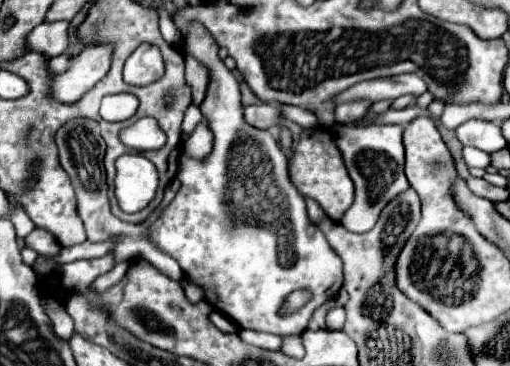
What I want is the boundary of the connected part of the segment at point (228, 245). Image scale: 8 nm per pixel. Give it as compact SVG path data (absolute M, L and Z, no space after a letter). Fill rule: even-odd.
M191 25L189 27L189 35L187 35L187 53L197 57L211 73L211 83L209 83L209 91L207 91L207 99L201 103L201 111L203 111L203 119L207 121L207 127L211 129L213 133L213 149L207 157L203 159L193 159L189 155L181 155L181 161L179 161L179 171L177 171L177 179L181 181L181 189L177 193L177 197L171 201L171 205L165 209L163 217L151 227L151 241L163 249L167 255L171 255L179 267L183 269L185 277L189 277L193 283L201 285L203 291L205 291L205 301L211 303L217 311L221 311L223 315L227 315L229 319L233 319L235 323L239 323L243 329L253 329L253 331L265 331L265 333L275 333L275 335L301 335L305 329L307 329L307 323L313 315L313 311L317 307L321 307L331 295L335 295L341 285L343 285L343 271L341 271L341 259L339 255L335 255L335 251L331 249L331 245L327 243L327 239L323 237L323 233L309 221L307 217L307 211L305 211L305 199L299 197L299 193L295 191L295 187L291 185L289 177L287 177L287 157L283 155L283 151L277 147L277 141L273 139L273 135L269 131L261 131L261 129L255 129L251 125L247 125L243 121L243 105L241 105L241 95L239 95L239 83L237 79L233 77L233 73L223 65L223 61L217 57L217 45L215 41L211 39L211 35L201 27L201 25ZM295 289L309 289L313 293L313 299L303 307L299 309L297 313L293 315L287 315L287 317L279 317L279 307L283 303L283 299L295 291Z

